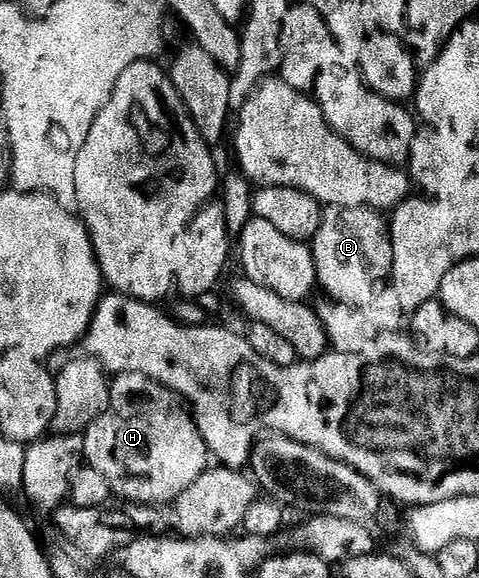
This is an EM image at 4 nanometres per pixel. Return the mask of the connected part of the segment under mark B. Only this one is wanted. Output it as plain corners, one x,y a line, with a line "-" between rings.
332,204
325,207
320,218
320,228
312,237
310,247
316,263
317,285
328,291
329,301
363,309
366,306
364,300
372,296
372,288
378,291
389,283
394,262
389,221
374,208
340,207

